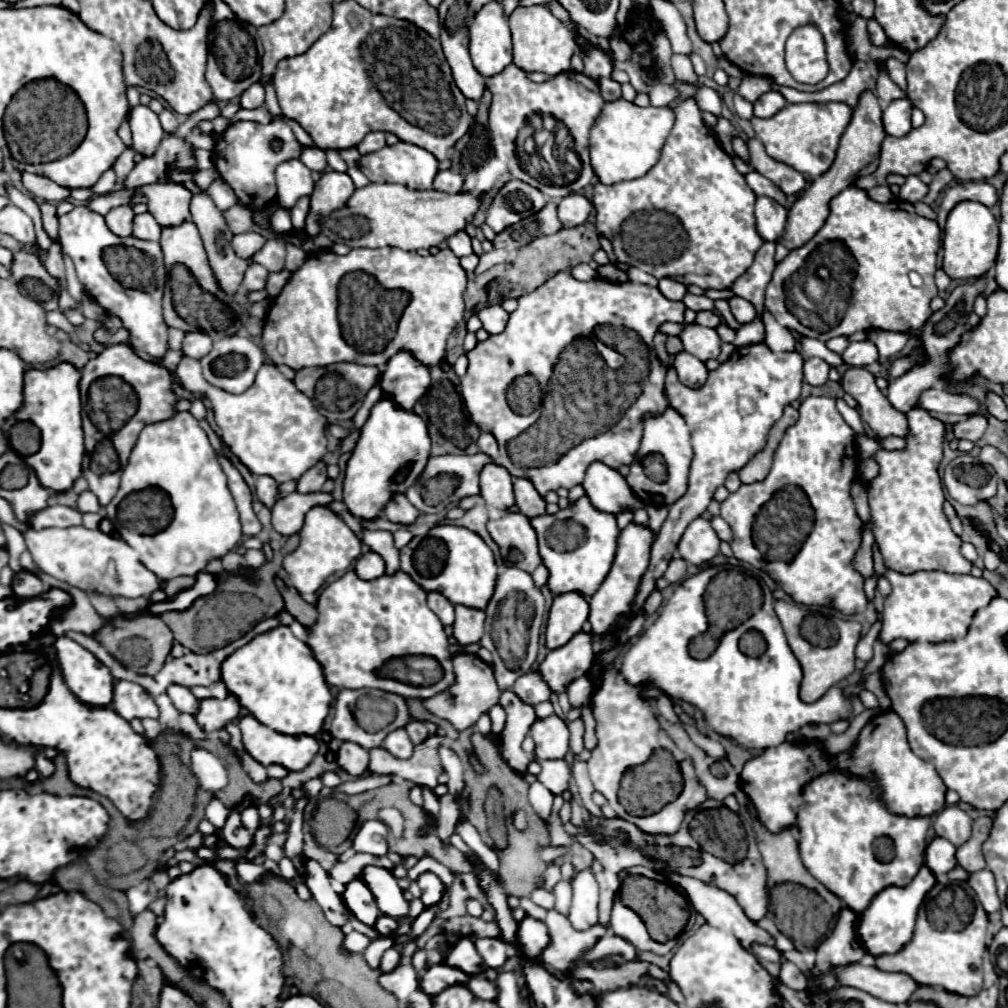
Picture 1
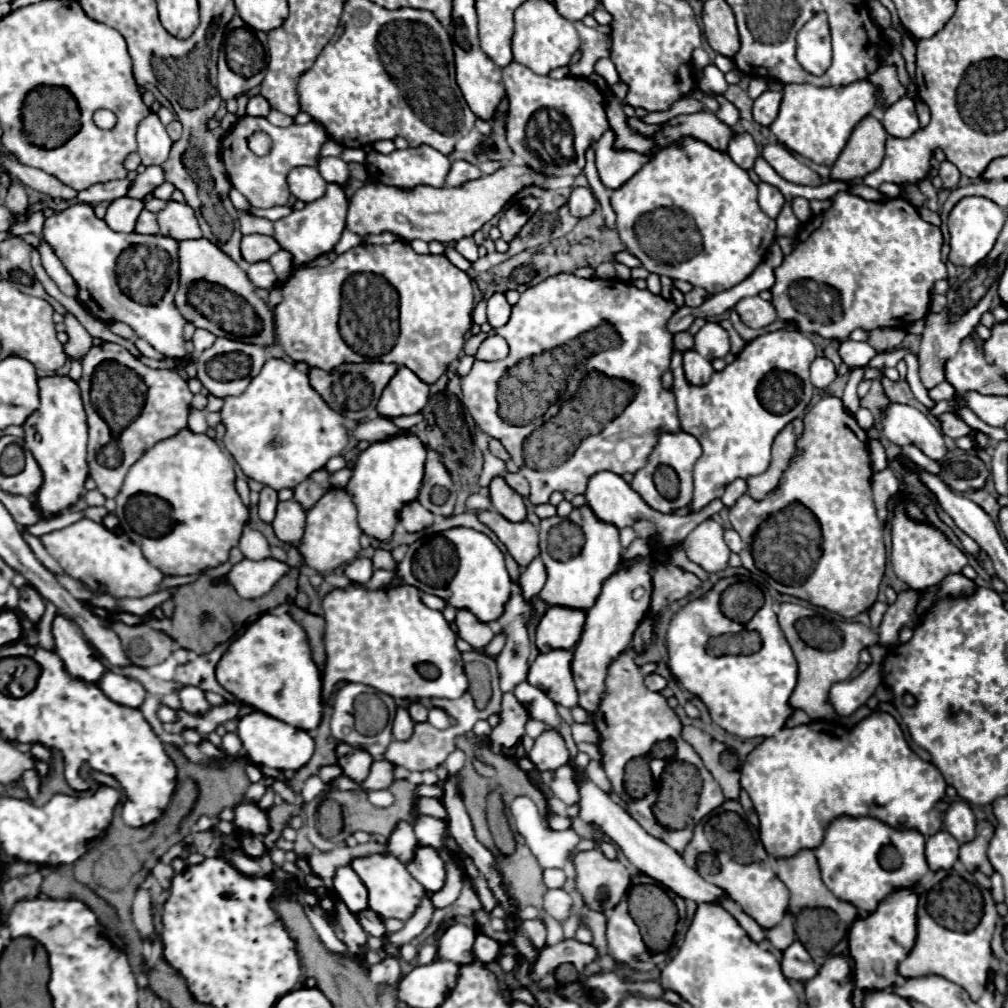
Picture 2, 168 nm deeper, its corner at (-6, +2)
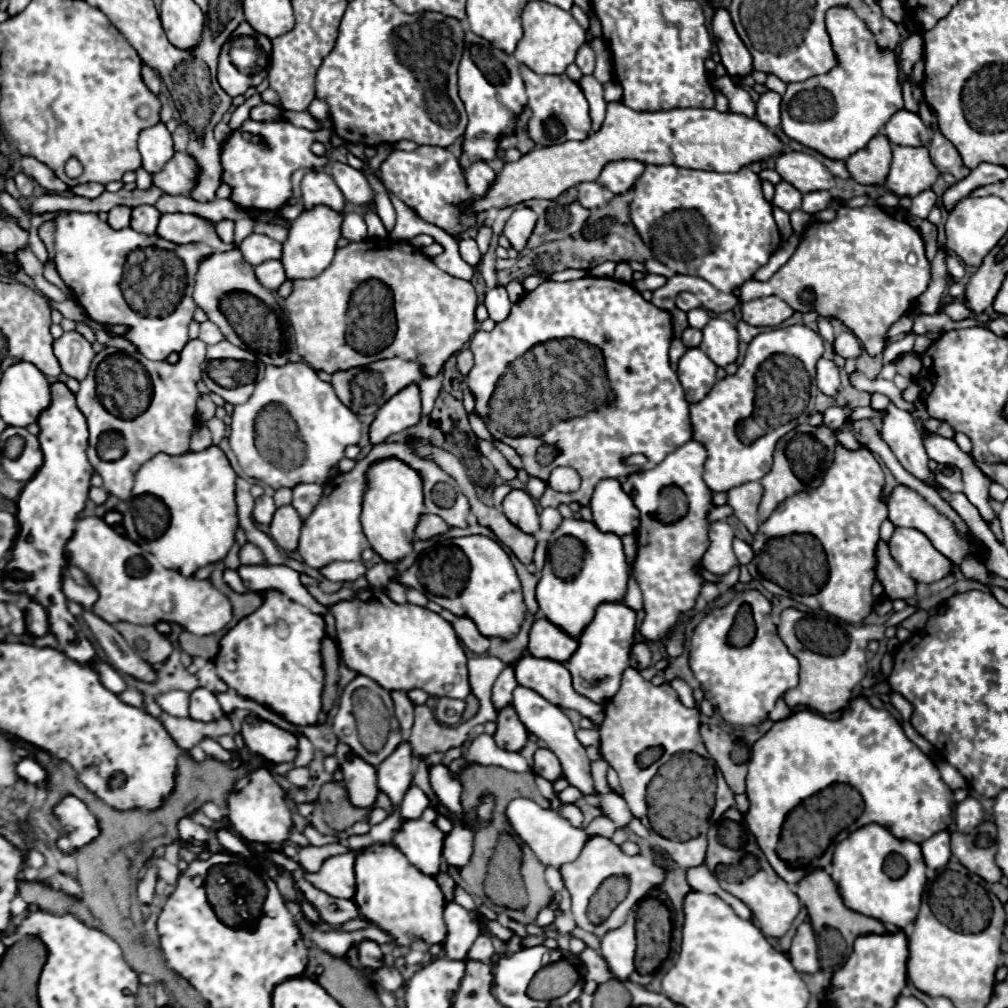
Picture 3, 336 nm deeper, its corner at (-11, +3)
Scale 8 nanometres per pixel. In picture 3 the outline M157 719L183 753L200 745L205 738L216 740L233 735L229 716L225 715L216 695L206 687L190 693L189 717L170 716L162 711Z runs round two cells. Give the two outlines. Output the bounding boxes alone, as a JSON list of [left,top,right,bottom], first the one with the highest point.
[[189,688,225,723],[157,711,233,753]]

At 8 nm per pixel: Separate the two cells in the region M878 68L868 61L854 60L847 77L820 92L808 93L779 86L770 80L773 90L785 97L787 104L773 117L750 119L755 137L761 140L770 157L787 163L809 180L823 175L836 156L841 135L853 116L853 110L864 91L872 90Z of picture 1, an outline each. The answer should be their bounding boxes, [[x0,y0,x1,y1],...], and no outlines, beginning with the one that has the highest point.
[[770,60,878,108],[750,102,854,180]]

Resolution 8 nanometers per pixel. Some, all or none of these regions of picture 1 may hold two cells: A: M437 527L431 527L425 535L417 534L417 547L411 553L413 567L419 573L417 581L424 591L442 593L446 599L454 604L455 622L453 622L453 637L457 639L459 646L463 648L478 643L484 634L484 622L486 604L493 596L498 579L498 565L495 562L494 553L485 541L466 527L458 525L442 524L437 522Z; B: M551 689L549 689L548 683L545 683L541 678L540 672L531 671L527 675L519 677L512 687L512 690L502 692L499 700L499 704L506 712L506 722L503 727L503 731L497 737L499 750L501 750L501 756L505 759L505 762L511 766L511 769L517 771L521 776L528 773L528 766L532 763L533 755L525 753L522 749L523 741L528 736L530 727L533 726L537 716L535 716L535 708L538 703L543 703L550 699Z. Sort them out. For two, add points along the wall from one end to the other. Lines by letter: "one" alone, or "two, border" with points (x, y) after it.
A: two, border (454, 605), (458, 603), (464, 604), (483, 610)
B: two, border (511, 690), (524, 702), (533, 706)

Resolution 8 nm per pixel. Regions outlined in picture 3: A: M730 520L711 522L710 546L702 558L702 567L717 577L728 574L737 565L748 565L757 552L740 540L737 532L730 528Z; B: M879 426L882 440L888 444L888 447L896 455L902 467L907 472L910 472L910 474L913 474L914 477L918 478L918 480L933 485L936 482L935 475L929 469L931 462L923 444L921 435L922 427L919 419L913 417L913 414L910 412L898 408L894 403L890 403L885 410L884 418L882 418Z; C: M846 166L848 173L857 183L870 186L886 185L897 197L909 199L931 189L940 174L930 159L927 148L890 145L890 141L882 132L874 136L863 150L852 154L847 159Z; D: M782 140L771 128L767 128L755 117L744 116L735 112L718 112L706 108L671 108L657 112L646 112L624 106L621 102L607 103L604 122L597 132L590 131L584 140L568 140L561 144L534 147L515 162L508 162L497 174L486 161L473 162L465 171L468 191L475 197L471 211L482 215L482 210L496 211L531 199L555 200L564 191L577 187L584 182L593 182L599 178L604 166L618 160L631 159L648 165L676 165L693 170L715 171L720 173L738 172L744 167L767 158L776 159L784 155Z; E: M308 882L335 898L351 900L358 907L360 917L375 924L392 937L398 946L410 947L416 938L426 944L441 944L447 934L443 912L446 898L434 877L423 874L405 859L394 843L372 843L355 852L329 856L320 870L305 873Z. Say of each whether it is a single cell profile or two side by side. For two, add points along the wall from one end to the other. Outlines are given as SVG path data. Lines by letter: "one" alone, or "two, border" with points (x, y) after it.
A: two, border (736, 534), (732, 540), (732, 551), (739, 564)
B: one
C: two, border (891, 145), (890, 151), (892, 154), (885, 184)
D: two, border (497, 174), (486, 193), (475, 198)
E: two, border (357, 852), (352, 869), (355, 882), (352, 898)

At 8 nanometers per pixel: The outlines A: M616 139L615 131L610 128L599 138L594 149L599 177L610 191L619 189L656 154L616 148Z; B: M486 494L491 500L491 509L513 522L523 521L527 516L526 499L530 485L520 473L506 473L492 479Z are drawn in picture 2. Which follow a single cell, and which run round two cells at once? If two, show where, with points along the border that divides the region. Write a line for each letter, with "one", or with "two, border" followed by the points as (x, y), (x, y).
A: one
B: two, border (502, 475), (502, 478), (525, 499)

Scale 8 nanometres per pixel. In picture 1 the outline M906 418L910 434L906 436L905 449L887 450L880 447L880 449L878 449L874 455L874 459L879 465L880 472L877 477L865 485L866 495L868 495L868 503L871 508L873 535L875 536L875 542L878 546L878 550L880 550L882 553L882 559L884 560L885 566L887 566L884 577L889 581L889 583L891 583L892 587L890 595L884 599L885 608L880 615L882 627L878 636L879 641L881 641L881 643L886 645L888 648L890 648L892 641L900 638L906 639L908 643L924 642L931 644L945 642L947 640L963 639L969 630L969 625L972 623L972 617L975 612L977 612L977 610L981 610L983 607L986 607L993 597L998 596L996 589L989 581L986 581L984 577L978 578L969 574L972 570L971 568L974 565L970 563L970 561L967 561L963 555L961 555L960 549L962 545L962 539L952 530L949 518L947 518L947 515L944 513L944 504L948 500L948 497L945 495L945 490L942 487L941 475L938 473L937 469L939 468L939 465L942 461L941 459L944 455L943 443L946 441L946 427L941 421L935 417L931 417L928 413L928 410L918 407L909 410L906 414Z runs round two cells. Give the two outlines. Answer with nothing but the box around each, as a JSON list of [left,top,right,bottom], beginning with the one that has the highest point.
[[865,408,974,575],[879,569,998,648]]

